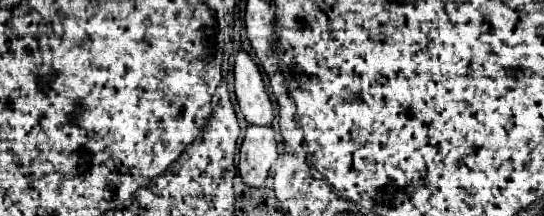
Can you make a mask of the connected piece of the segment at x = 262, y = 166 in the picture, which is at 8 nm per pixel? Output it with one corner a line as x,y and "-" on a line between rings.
248,125
240,147
238,171
246,185
260,187
278,157
278,141
272,125

